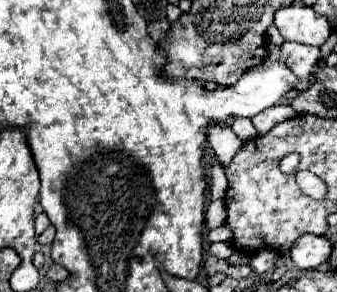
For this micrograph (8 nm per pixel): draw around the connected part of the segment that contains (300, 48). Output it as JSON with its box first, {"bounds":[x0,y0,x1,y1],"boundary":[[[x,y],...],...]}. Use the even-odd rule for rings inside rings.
{"bounds":[280,41,320,89],"boundary":[[[286,41],[282,45],[280,61],[284,61],[294,73],[298,73],[298,89],[308,89],[308,77],[312,73],[312,67],[320,59],[320,49],[314,45],[304,45],[296,41]]]}

